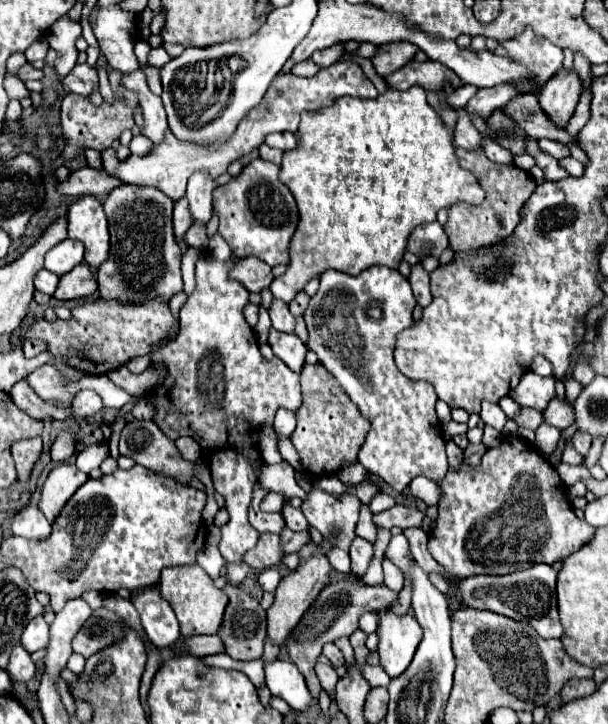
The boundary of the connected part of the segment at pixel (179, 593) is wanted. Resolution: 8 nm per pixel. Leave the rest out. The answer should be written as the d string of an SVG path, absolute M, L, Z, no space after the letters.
M181 565L181 567L163 569L159 579L159 593L165 601L169 601L173 613L177 615L183 637L213 635L219 631L227 597L221 589L213 587L211 577L199 565Z

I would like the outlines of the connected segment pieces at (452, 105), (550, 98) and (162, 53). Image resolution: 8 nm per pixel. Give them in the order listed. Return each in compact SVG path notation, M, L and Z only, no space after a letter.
M463 85L461 89L457 89L457 91L453 91L449 97L445 97L445 105L447 105L449 109L461 109L461 107L467 105L467 101L469 101L475 93L477 93L477 87L473 87L473 85Z
M561 69L539 91L539 105L555 127L565 127L571 119L581 95L579 75Z
M157 47L157 49L151 49L149 51L149 65L153 65L153 67L163 67L165 63L169 63L171 61L171 57L169 57L169 53L163 49L163 47Z

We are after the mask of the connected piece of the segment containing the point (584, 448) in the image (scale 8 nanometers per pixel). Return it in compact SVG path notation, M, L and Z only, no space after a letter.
M575 433L575 435L571 437L571 445L575 447L577 453L581 453L581 455L585 457L587 451L589 451L589 447L591 447L591 439L585 437L585 433Z

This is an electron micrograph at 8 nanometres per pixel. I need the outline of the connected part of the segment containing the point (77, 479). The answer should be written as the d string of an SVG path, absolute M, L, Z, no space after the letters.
M59 463L53 467L49 473L43 491L41 491L41 501L39 507L45 513L45 517L55 521L57 511L63 509L63 505L69 501L69 497L81 487L89 477L75 467L75 463Z

